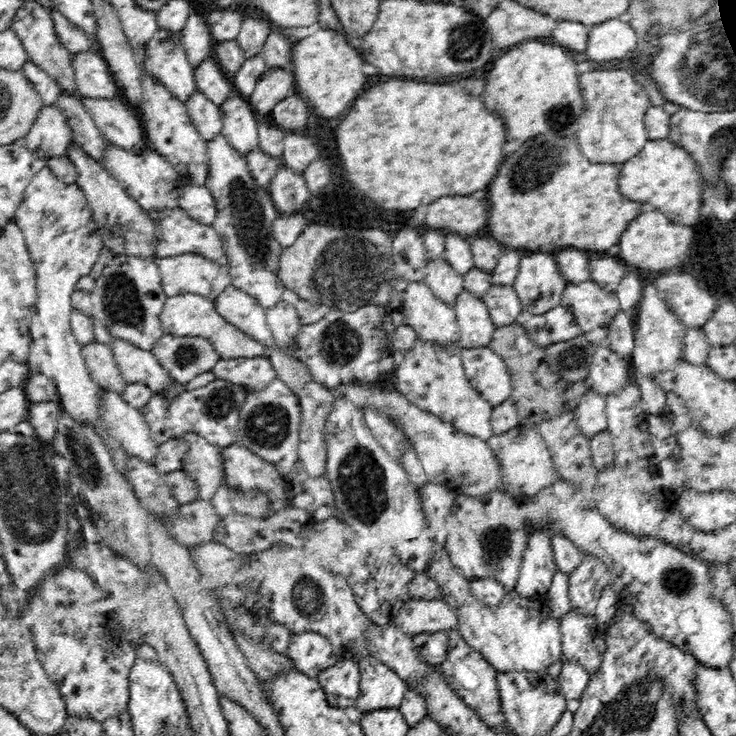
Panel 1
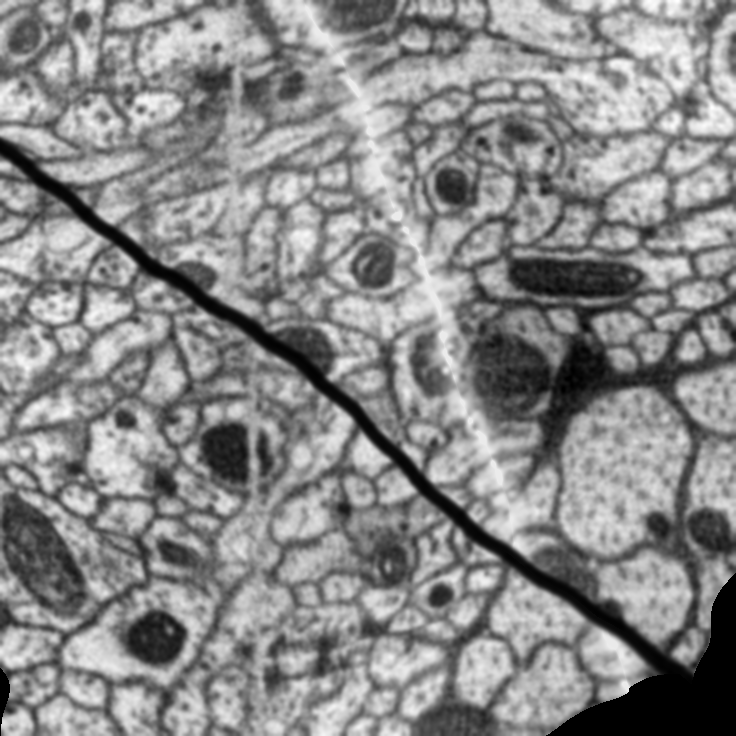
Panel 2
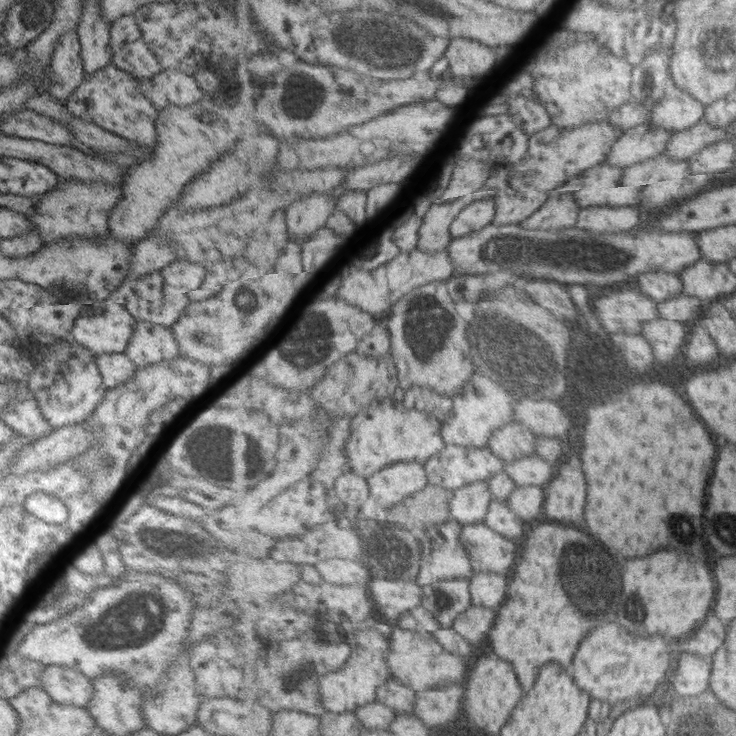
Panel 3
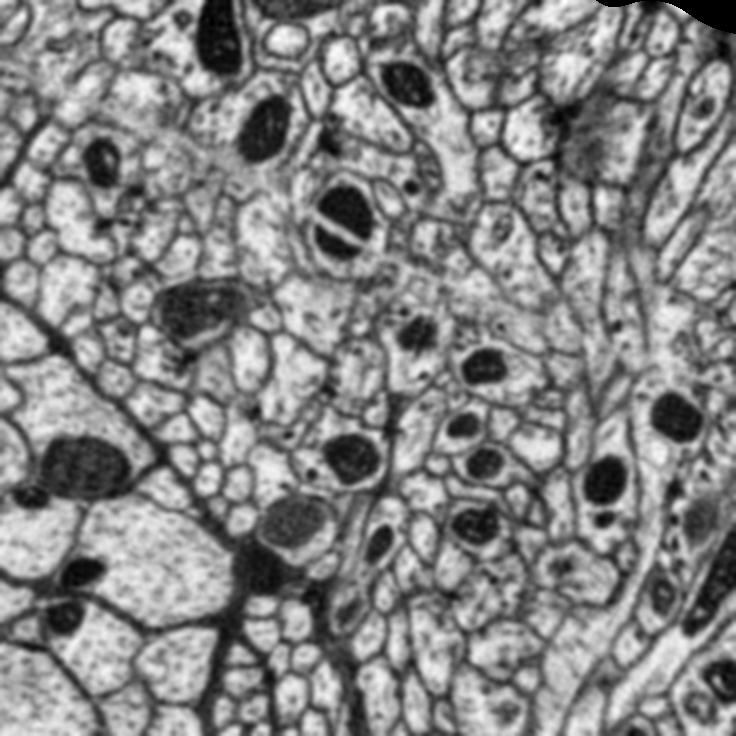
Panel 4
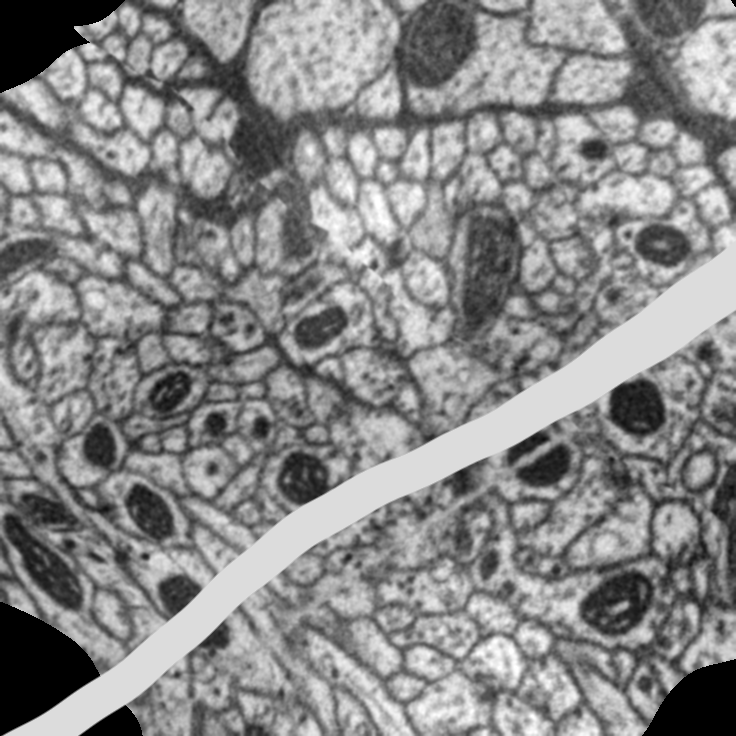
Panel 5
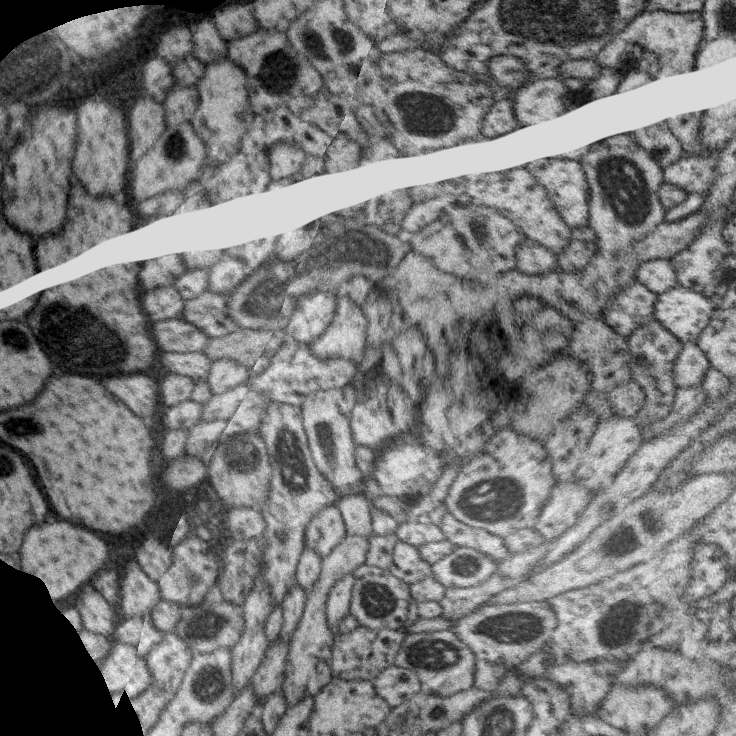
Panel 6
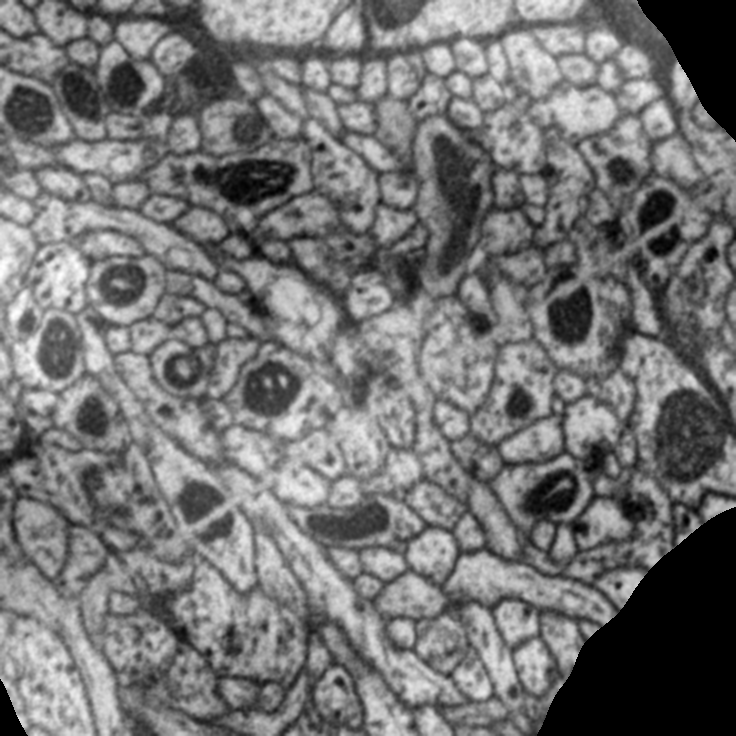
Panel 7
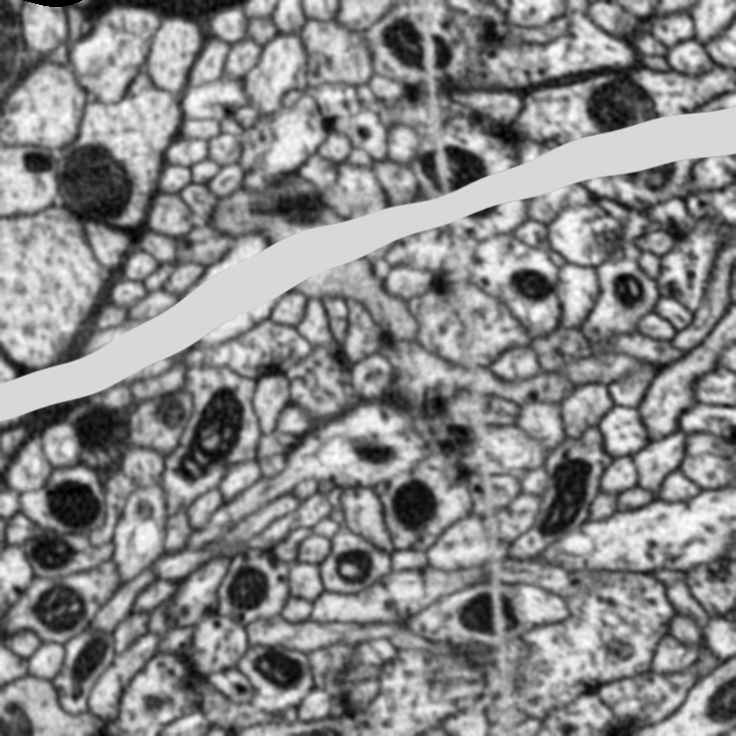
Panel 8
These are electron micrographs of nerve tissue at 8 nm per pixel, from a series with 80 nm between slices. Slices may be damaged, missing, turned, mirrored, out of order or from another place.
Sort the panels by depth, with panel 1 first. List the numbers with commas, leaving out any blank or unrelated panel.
1, 2, 3, 4, 5, 6, 7, 8

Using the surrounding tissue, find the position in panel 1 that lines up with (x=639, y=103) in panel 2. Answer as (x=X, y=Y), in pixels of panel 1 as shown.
(x=58, y=202)

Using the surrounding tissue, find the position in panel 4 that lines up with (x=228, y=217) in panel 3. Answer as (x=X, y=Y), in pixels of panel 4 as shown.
(x=598, y=313)

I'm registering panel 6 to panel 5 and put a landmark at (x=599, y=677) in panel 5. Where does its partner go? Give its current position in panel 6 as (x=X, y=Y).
(x=695, y=219)

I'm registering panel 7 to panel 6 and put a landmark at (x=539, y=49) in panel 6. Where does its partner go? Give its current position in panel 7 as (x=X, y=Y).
(x=644, y=428)

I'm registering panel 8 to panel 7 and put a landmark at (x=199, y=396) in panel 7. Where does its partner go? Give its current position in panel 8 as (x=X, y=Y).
(x=384, y=570)

